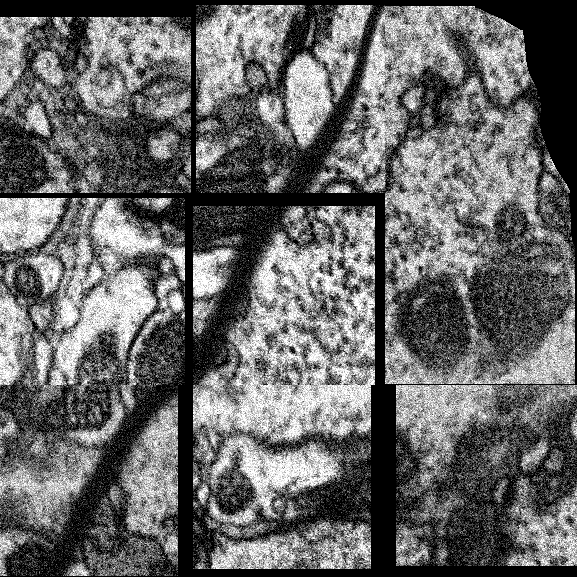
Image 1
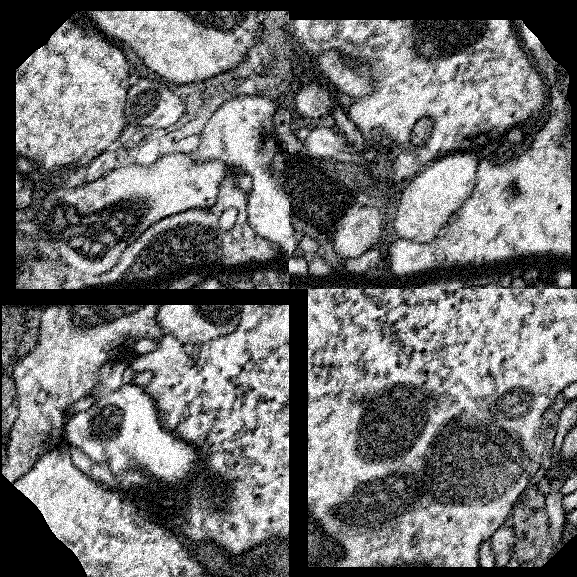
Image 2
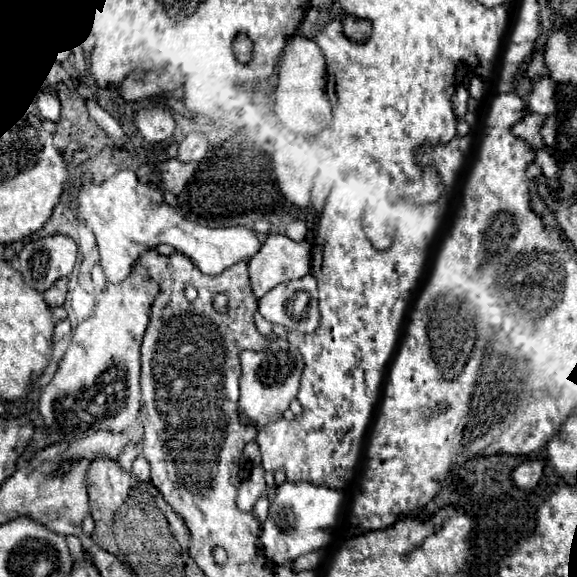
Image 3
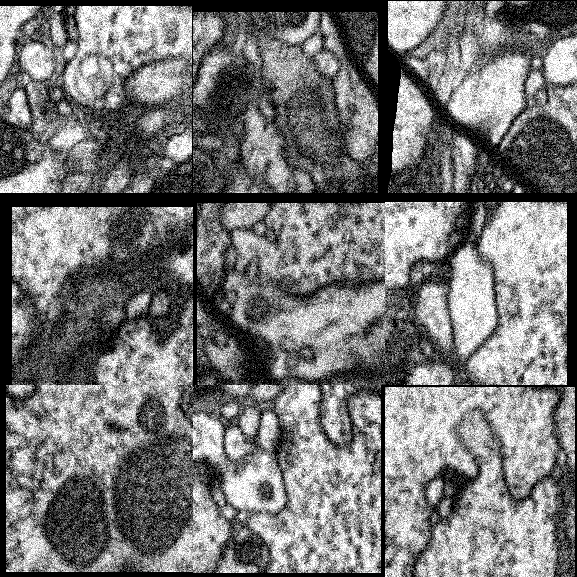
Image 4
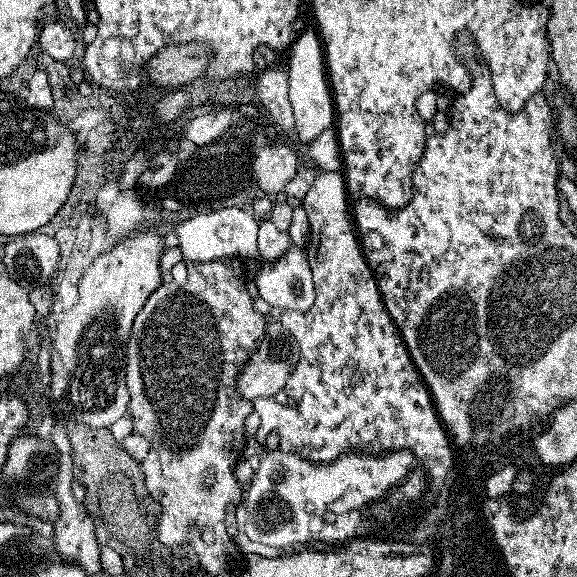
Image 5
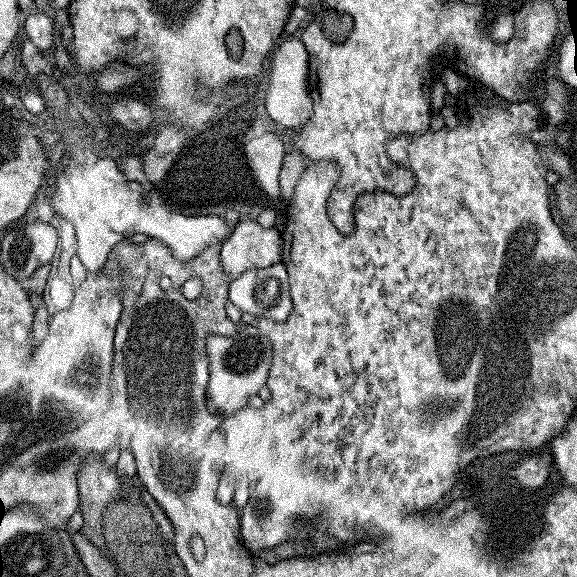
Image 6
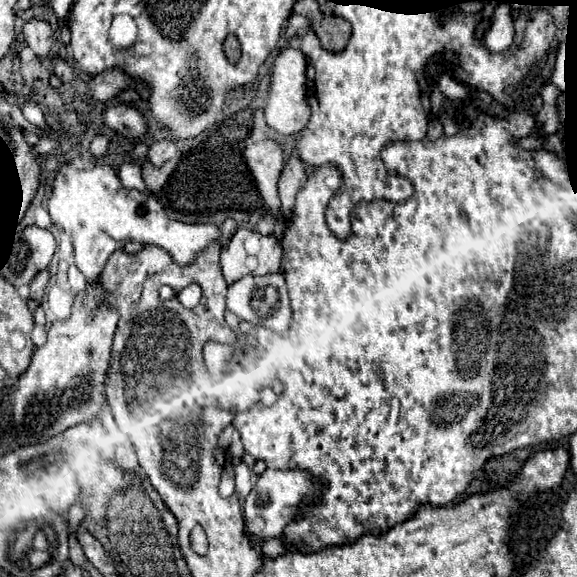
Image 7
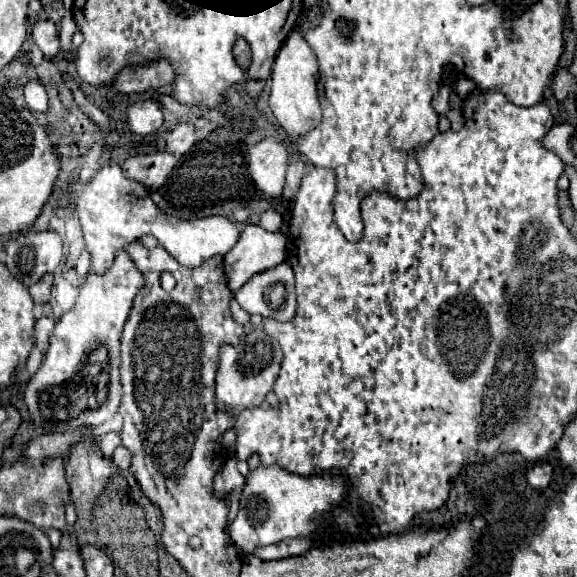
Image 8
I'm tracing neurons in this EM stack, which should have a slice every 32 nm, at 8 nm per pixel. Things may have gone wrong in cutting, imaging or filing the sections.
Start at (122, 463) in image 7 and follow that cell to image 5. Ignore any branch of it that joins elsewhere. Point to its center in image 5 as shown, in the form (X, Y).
(134, 443)

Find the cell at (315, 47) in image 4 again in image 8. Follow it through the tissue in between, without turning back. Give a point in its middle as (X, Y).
(108, 444)

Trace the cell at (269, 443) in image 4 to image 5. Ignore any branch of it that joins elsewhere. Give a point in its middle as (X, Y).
(299, 230)

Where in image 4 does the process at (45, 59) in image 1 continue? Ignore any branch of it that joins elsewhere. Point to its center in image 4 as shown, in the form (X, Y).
(36, 59)

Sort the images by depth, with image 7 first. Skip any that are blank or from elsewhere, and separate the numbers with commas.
7, 6, 3, 8, 2, 1, 5, 4

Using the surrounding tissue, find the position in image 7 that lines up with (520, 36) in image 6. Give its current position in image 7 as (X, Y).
(518, 44)

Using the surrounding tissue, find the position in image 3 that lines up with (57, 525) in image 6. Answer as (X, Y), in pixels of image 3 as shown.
(67, 530)

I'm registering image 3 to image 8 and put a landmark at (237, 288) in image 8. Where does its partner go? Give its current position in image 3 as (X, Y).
(260, 298)

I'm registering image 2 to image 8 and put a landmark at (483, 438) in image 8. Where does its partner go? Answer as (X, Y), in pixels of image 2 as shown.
(330, 515)

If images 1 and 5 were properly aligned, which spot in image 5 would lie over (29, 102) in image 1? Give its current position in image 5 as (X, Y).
(34, 74)

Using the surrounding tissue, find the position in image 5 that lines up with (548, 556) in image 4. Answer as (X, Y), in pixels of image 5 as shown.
(547, 168)

